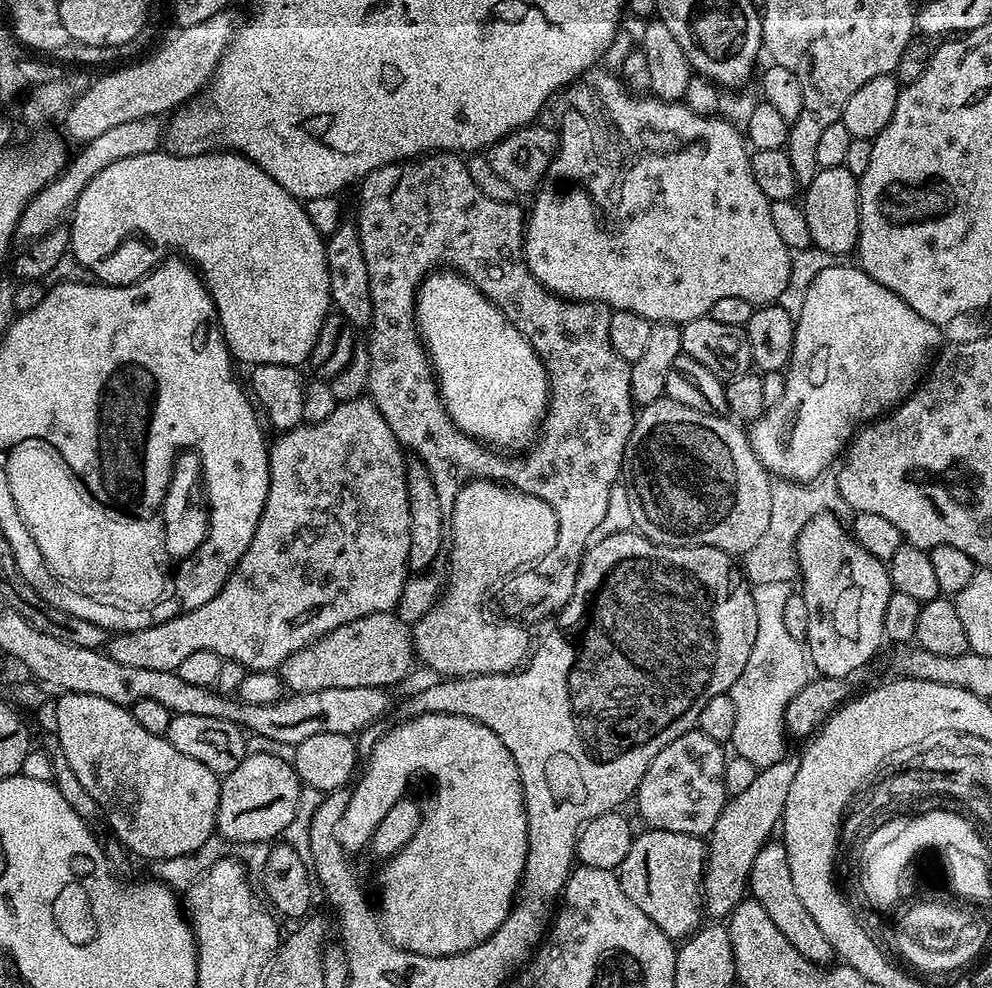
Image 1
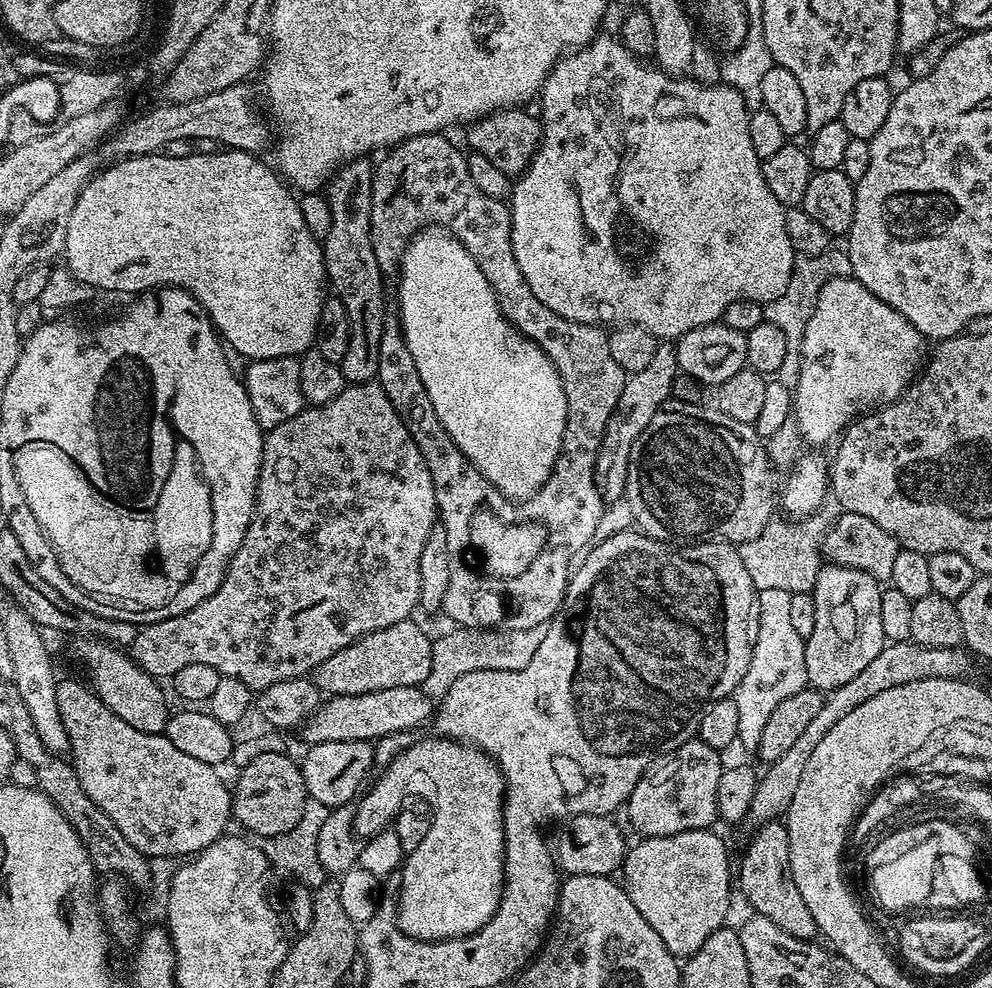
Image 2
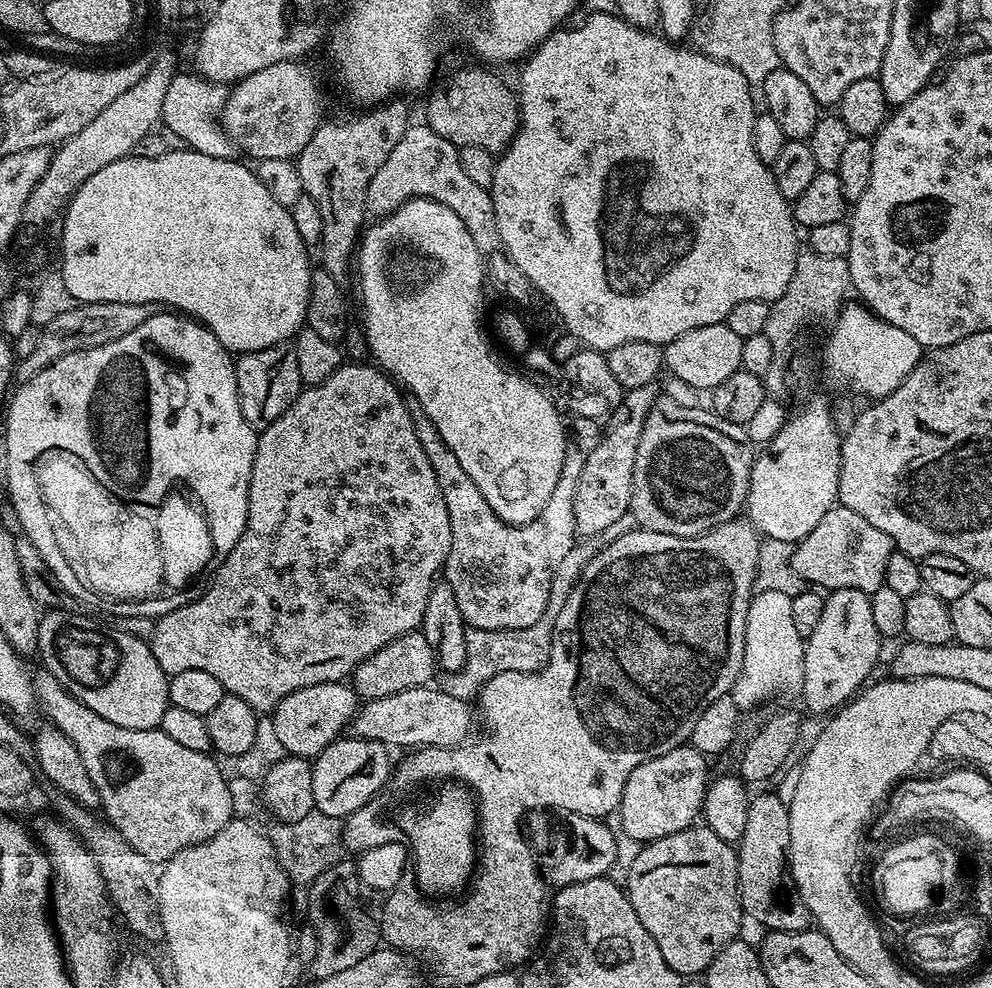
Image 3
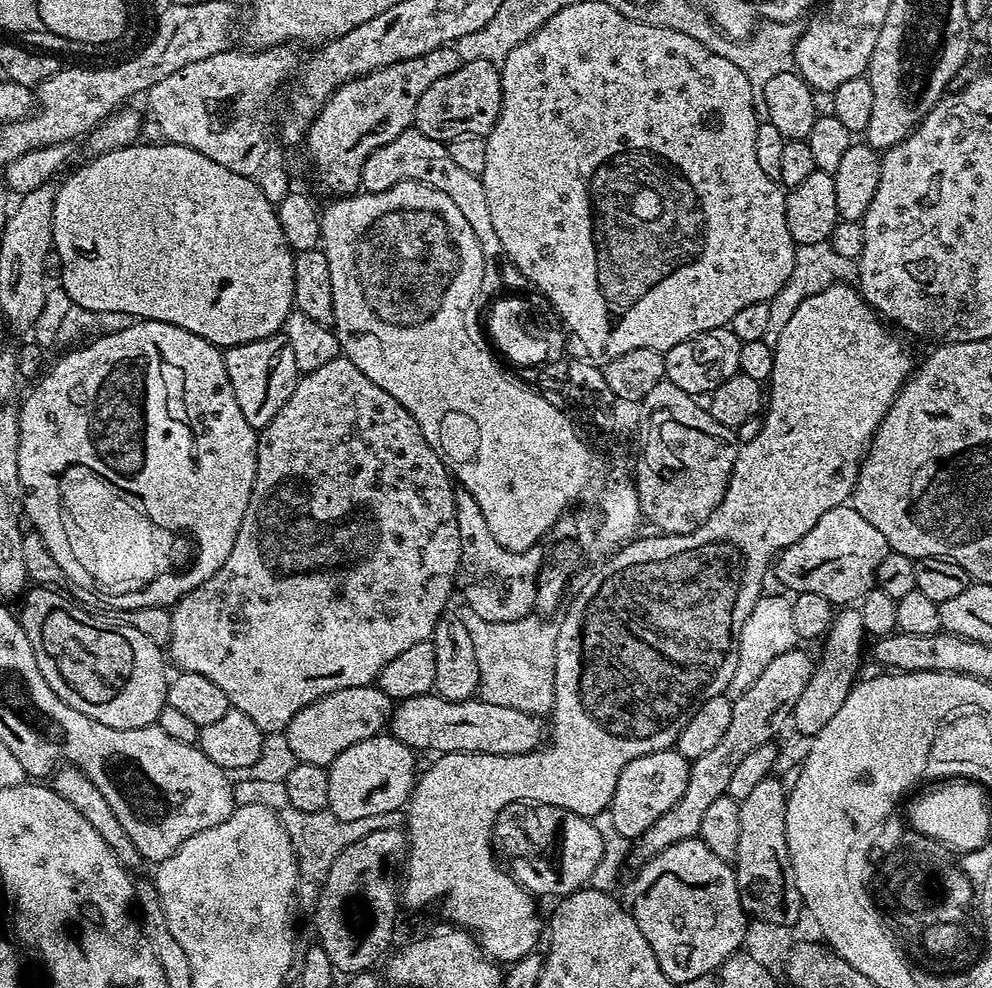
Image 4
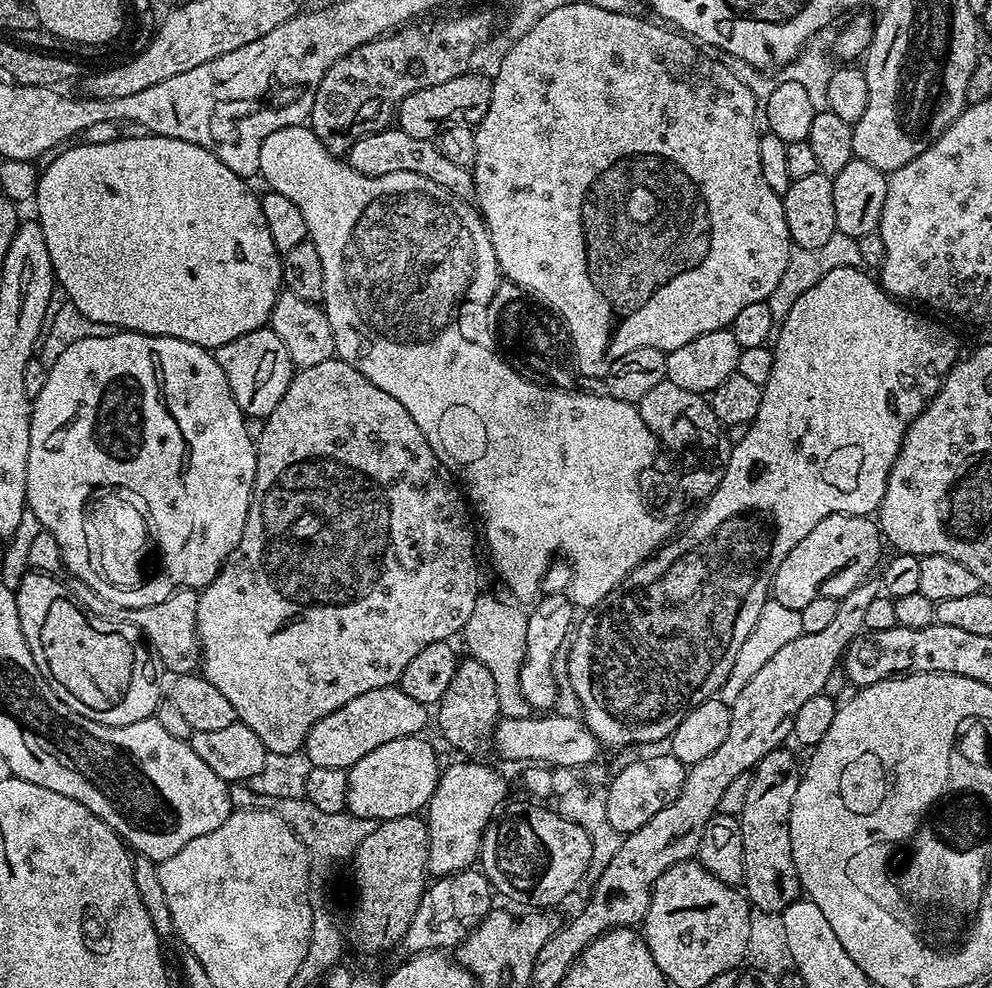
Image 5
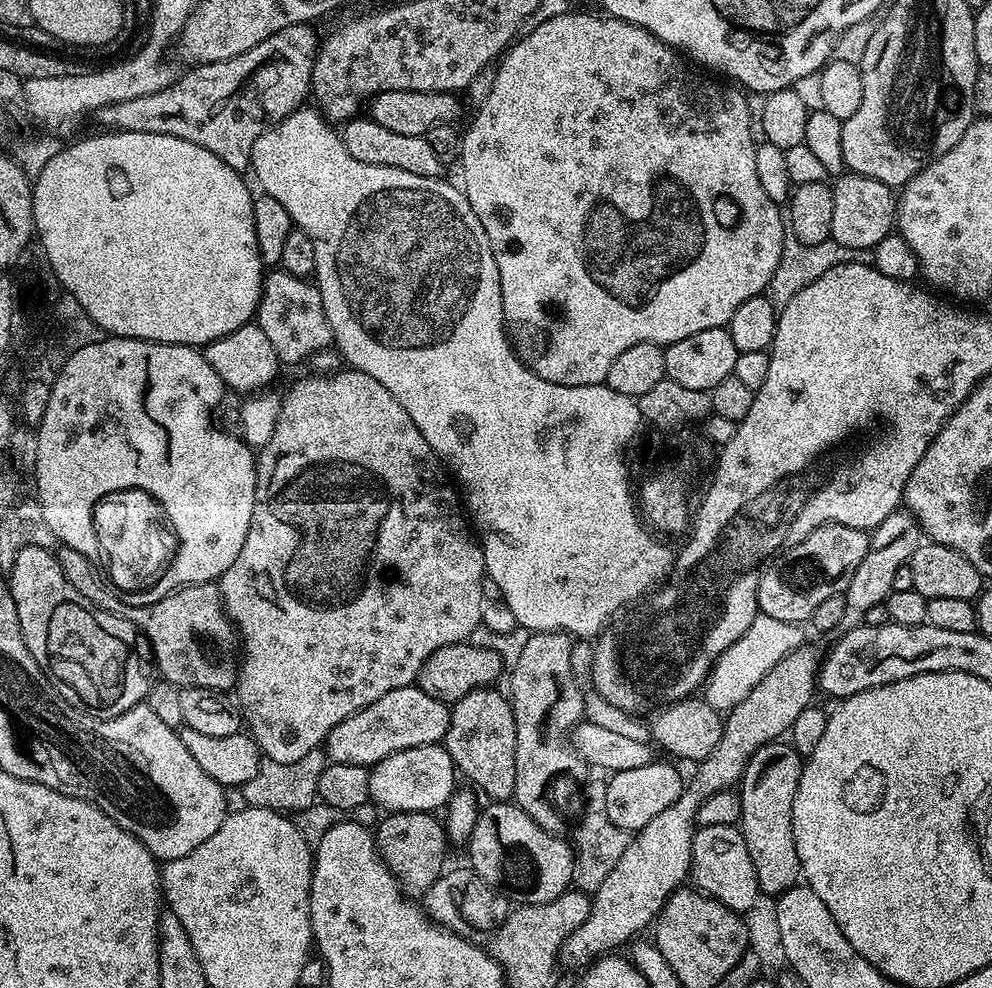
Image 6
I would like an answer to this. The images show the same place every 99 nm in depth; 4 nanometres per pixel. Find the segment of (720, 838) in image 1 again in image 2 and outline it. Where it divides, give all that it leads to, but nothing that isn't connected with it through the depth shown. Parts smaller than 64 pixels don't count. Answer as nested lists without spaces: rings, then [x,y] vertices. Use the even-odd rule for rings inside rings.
[[[911,639],[885,643],[884,649],[857,676],[825,695],[822,710],[818,710],[817,716],[802,729],[802,734],[798,734],[790,750],[786,750],[782,758],[778,758],[763,769],[765,772],[762,772],[757,779],[754,802],[750,802],[747,819],[753,820],[753,825],[759,826],[767,824],[769,820],[783,817],[787,813],[790,802],[794,798],[794,790],[798,790],[798,782],[802,782],[806,762],[810,762],[810,754],[814,754],[818,742],[826,738],[830,726],[834,726],[838,718],[846,718],[846,714],[862,706],[862,702],[867,702],[869,698],[874,698],[893,686],[906,686],[906,682],[922,682],[930,678],[959,680],[967,677],[969,675],[967,672],[972,668],[971,659],[973,660],[973,657],[963,647],[941,650],[935,646],[913,644]]]

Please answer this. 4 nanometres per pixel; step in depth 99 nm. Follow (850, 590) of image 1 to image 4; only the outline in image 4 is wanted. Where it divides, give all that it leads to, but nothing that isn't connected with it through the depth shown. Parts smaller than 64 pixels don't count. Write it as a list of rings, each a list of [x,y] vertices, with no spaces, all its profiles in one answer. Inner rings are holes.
[[[848,606],[843,610],[837,611],[836,619],[832,621],[832,629],[828,632],[828,635],[823,637],[822,645],[824,644],[824,649],[821,650],[820,656],[818,652],[818,659],[814,664],[814,671],[812,677],[810,678],[810,682],[806,682],[806,690],[802,690],[802,695],[798,698],[798,706],[794,706],[794,710],[792,711],[791,723],[793,725],[796,724],[796,728],[801,732],[805,738],[811,738],[818,734],[818,730],[822,730],[822,726],[826,726],[826,722],[830,722],[830,718],[834,718],[834,714],[838,714],[839,708],[842,706],[842,702],[846,702],[846,698],[850,694],[850,690],[852,689],[852,685],[857,683],[858,677],[861,675],[860,672],[860,655],[864,652],[864,640],[866,640],[866,633],[863,626],[862,614],[860,610],[857,610],[855,607]]]

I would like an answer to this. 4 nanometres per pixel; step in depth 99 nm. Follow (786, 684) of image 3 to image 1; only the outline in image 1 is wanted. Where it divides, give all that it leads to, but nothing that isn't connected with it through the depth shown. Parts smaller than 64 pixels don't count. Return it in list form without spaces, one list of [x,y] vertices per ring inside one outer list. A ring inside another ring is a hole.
[[[765,582],[763,586],[752,588],[754,610],[758,610],[758,634],[754,634],[746,670],[742,670],[730,689],[736,715],[731,747],[736,747],[733,748],[735,755],[750,758],[758,770],[774,766],[786,754],[786,706],[790,706],[790,698],[794,698],[794,694],[798,694],[798,690],[802,690],[810,678],[810,660],[805,645],[790,638],[786,626],[779,623],[782,609],[786,607],[786,598],[793,594],[793,585],[786,582]]]

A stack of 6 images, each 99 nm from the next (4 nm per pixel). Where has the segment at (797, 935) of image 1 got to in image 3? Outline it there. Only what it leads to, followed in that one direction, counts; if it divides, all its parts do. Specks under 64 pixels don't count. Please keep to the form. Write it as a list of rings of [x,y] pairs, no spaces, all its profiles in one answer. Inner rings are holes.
[[[764,792],[761,796],[758,794],[752,796],[750,802],[750,814],[746,818],[746,830],[742,834],[742,838],[738,842],[738,890],[740,891],[740,911],[745,917],[748,916],[752,920],[757,920],[764,927],[764,930],[773,932],[802,932],[809,927],[810,917],[808,915],[808,907],[806,902],[802,902],[802,894],[798,894],[796,883],[792,877],[792,868],[788,865],[788,847],[790,846],[790,814],[788,813],[788,805],[785,797],[775,796],[772,792]]]

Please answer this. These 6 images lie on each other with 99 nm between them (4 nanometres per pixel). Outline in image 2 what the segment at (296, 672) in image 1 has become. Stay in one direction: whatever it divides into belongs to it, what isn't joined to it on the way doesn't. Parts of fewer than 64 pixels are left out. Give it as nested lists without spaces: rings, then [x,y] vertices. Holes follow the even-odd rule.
[[[409,618],[394,622],[394,626],[374,630],[326,658],[326,662],[316,667],[316,687],[328,696],[353,696],[370,694],[374,690],[391,690],[394,686],[423,686],[426,674],[430,674],[433,637],[427,636],[414,621]]]

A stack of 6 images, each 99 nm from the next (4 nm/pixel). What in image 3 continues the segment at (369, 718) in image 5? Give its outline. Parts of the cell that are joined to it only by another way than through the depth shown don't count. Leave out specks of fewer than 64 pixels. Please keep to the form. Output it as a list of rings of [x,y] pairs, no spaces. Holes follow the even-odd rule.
[[[335,680],[294,690],[294,694],[282,698],[282,702],[278,702],[278,706],[272,709],[270,719],[274,722],[274,731],[278,733],[288,756],[314,758],[326,750],[326,746],[341,739],[343,732],[340,731],[343,728],[345,731],[351,725],[357,707],[355,687],[351,683]]]

